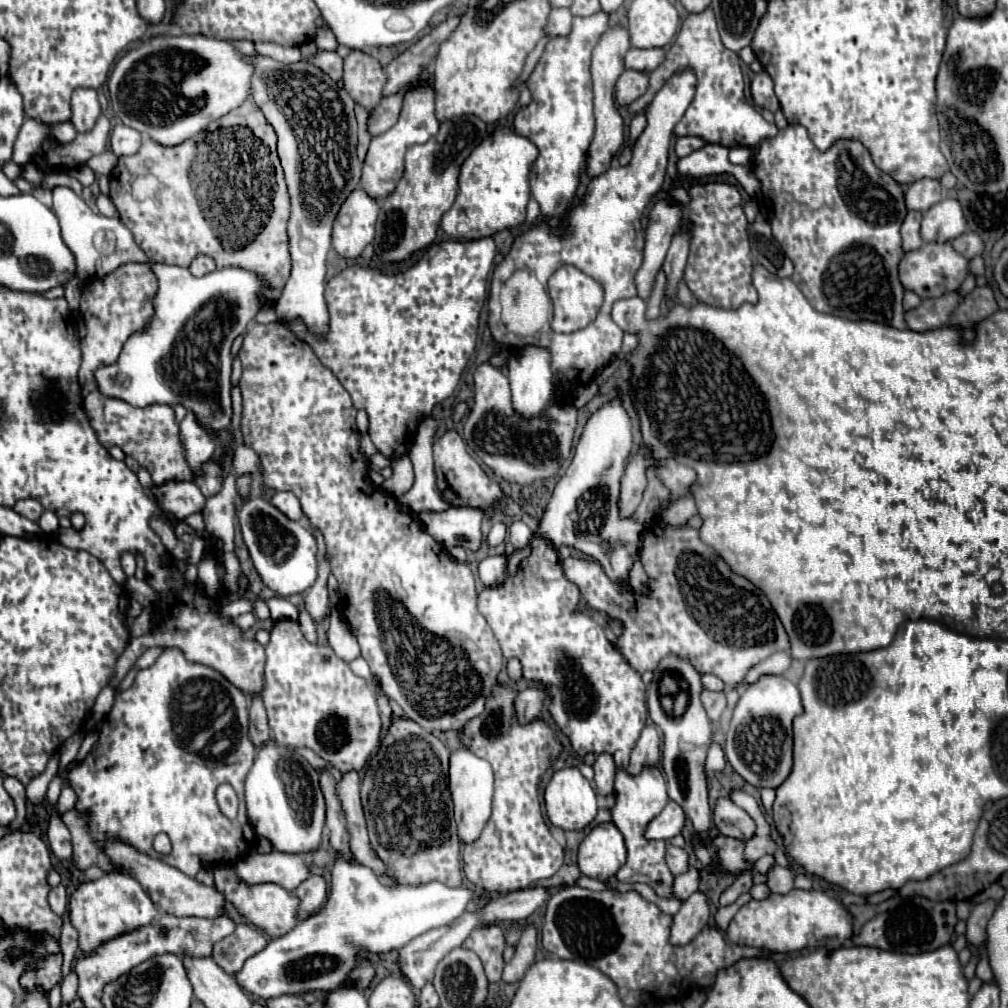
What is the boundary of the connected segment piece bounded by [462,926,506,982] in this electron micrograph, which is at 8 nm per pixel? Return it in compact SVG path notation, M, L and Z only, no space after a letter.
M482 926L476 928L470 938L462 944L462 948L468 948L472 952L478 954L478 958L484 964L484 972L488 976L490 982L498 982L504 970L504 948L506 948L506 940L504 934L498 926Z

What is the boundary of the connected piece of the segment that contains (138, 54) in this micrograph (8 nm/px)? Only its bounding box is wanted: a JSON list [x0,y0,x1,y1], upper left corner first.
[108,36,252,146]

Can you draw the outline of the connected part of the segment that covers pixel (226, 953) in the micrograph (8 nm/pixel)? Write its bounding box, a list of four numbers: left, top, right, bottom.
[212,924,268,974]

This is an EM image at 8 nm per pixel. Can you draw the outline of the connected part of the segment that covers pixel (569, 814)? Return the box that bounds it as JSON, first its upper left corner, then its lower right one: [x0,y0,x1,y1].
[544,766,598,830]

